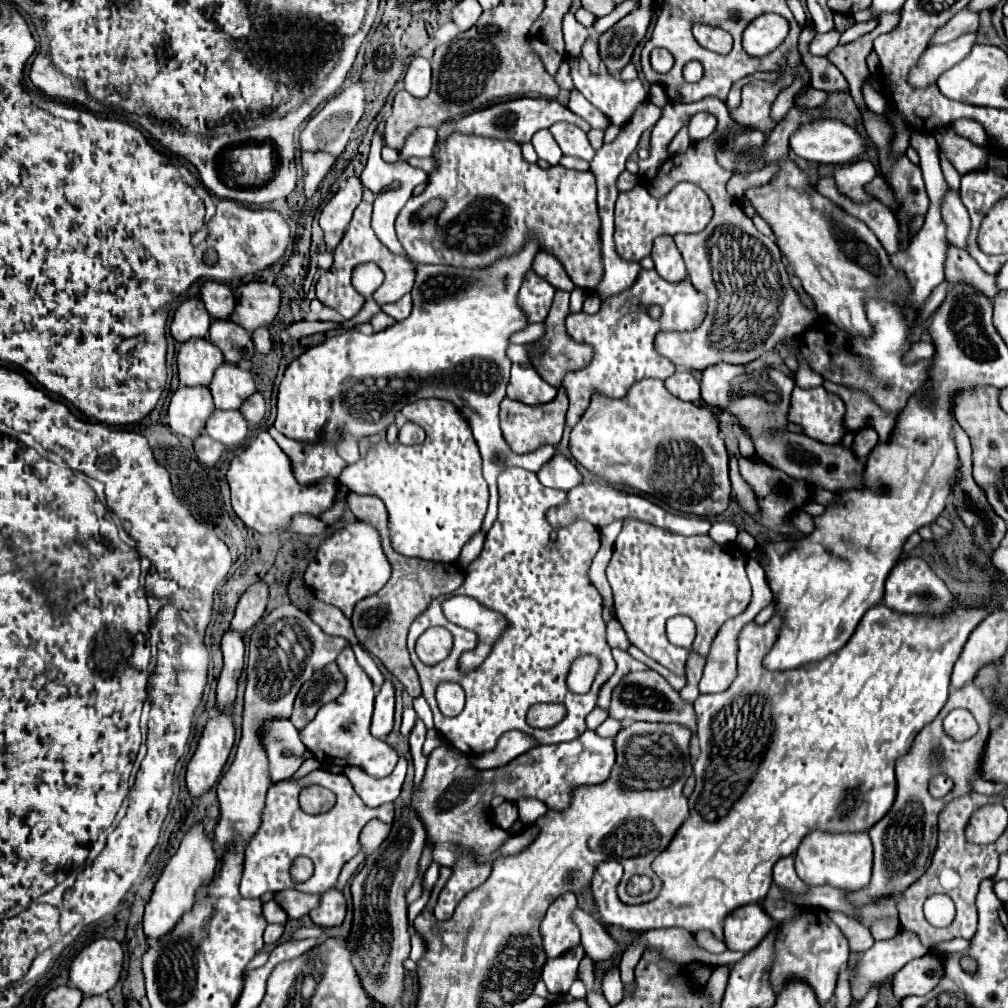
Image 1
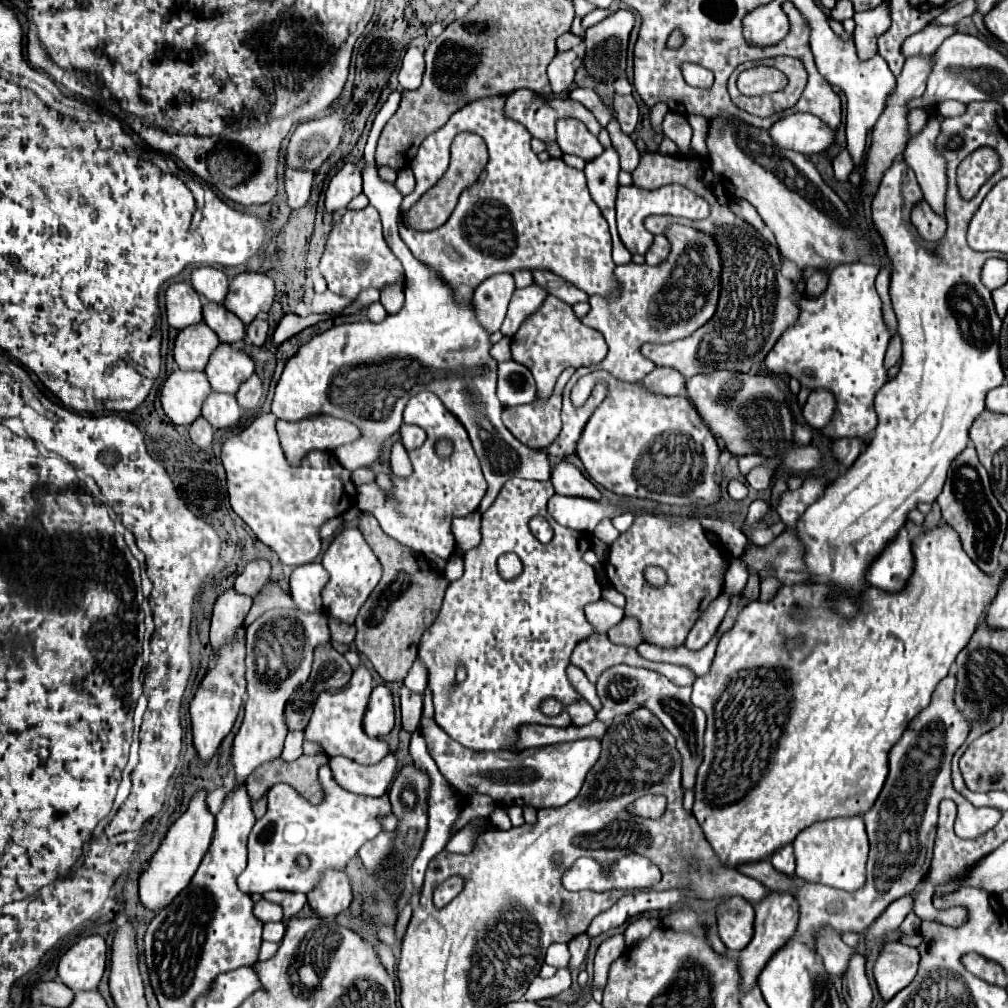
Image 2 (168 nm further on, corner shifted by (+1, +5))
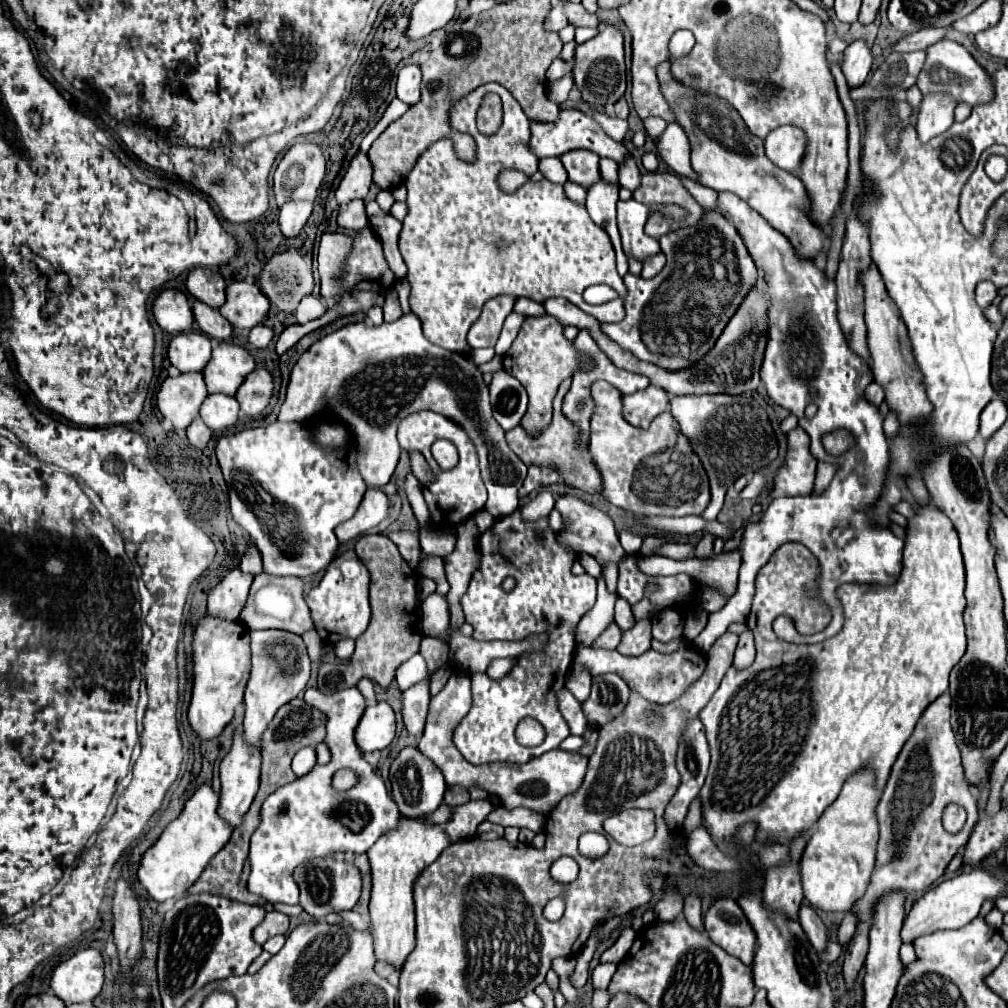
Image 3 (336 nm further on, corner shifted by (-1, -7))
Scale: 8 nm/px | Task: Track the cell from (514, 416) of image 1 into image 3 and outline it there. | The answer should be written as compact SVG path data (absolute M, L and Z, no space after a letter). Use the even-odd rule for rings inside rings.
M565 379L559 387L559 393L555 397L555 403L553 403L553 421L551 425L541 433L537 435L535 439L531 439L523 427L515 427L511 429L505 439L507 439L507 445L509 449L529 467L529 465L539 465L539 467L555 467L559 471L561 477L567 479L567 487L573 487L573 489L581 489L581 491L587 491L587 493L601 493L603 491L603 479L601 479L601 473L599 469L595 467L593 459L591 459L591 453L589 453L589 447L583 447L577 443L577 435L579 435L579 429L575 423L571 423L563 411L561 411L561 405L563 405L563 397L567 395L571 387L571 379Z

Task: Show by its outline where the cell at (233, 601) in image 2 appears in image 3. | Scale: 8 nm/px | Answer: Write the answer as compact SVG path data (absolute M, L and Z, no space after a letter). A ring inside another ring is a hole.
M231 569L207 595L209 613L219 615L223 619L237 621L243 603L247 601L249 587L253 577L239 569Z

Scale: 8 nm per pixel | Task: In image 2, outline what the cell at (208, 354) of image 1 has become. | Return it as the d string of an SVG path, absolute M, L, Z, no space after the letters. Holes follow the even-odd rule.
M205 323L191 325L179 331L175 339L173 357L183 371L203 371L209 363L211 353L219 347L217 335L205 327Z

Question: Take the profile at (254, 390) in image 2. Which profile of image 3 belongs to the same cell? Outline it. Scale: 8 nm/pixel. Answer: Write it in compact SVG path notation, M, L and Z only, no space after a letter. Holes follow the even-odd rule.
M265 367L253 369L243 385L237 389L235 399L241 405L241 411L249 417L257 417L271 401L273 395L273 375Z

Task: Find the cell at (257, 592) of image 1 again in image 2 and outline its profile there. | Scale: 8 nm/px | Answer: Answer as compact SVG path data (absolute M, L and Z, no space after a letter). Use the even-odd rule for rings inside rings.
M265 559L249 563L235 581L235 591L241 595L257 597L265 583L271 579L271 565Z

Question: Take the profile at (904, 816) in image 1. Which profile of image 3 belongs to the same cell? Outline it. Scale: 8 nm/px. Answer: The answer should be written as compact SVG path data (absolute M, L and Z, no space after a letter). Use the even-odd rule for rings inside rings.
M943 693L923 711L913 735L903 745L891 769L887 787L877 807L881 829L877 865L867 893L855 905L863 921L871 919L873 903L885 891L903 889L907 893L926 892L933 881L944 874L955 851L967 843L969 831L977 821L977 801L963 777L955 733L949 725L949 709L951 695ZM949 803L957 803L967 809L967 821L959 833L947 833L941 827L941 813Z

